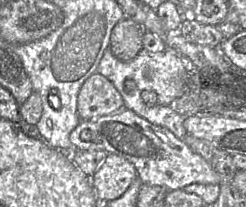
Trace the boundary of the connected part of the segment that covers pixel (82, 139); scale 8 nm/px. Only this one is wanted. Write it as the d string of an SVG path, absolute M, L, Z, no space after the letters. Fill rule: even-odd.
M123 108L95 120L82 120L70 133L69 139L76 150L104 150L122 156L135 166L137 177L143 184L168 190L182 189L194 183L220 185L220 176L202 156L169 129L152 124L130 109Z

